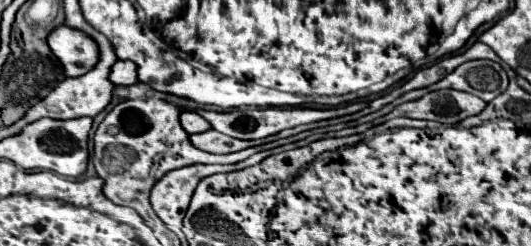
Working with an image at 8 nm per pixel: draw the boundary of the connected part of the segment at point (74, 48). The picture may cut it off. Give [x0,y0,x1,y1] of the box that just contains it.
[47,25,99,77]

